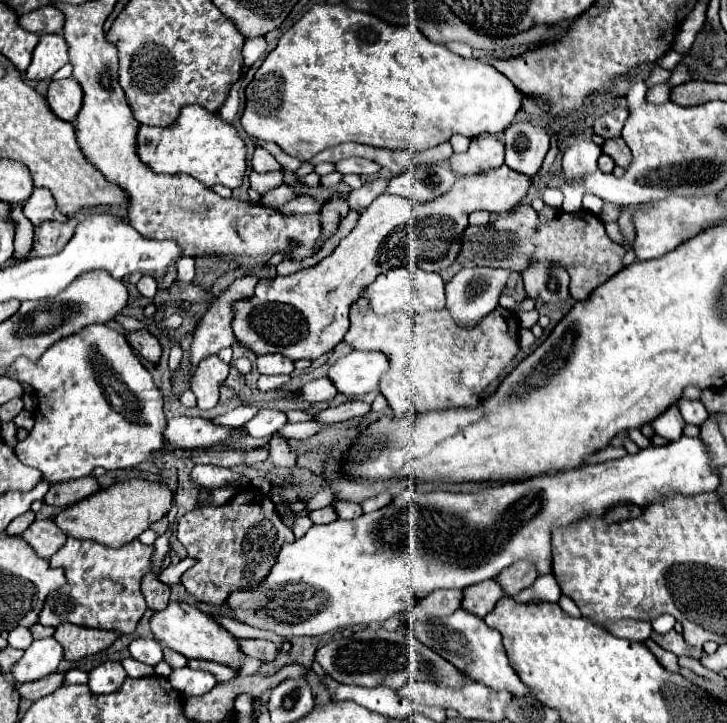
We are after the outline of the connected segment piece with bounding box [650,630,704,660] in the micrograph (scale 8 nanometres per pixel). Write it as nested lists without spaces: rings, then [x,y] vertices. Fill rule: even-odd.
[[[670,630],[666,634],[658,634],[658,632],[652,632],[650,636],[658,646],[662,646],[664,650],[670,650],[674,652],[676,656],[690,656],[690,658],[696,658],[700,660],[704,656],[704,650],[698,650],[698,648],[692,648],[686,644],[684,636],[678,634],[676,630]]]

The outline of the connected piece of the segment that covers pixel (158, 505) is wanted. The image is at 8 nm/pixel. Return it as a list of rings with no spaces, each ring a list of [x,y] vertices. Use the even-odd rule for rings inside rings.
[[[128,480],[98,490],[96,494],[64,508],[52,520],[60,530],[66,532],[66,536],[96,540],[104,546],[120,548],[122,544],[128,544],[130,540],[138,538],[152,522],[160,520],[170,510],[170,506],[172,506],[172,494],[166,484]]]

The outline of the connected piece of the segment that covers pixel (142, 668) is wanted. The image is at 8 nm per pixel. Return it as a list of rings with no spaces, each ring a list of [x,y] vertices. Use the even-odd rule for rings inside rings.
[[[132,658],[122,660],[122,668],[126,670],[128,676],[150,676],[150,674],[154,674],[154,668],[152,668],[152,666],[140,664],[140,662],[132,660]]]

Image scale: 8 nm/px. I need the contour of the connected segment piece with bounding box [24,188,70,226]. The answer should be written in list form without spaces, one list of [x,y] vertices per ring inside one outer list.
[[[34,188],[32,196],[24,202],[24,216],[36,226],[48,220],[56,220],[56,222],[68,222],[70,216],[62,214],[56,208],[56,202],[52,200],[52,194],[46,188]]]

